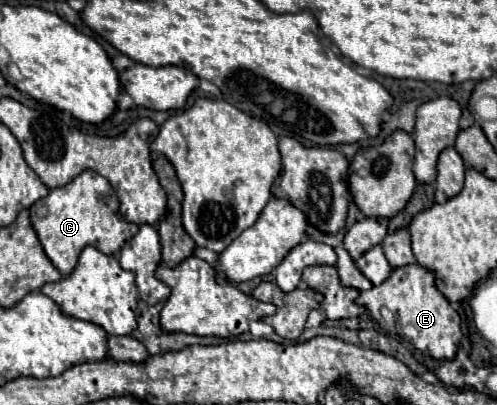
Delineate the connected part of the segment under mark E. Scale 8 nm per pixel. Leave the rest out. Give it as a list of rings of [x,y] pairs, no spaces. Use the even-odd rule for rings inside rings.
[[[343,247],[335,249],[337,253],[337,271],[339,271],[339,281],[345,287],[359,289],[357,303],[369,309],[371,317],[381,325],[397,329],[401,337],[411,341],[421,353],[433,357],[433,359],[453,359],[457,353],[457,343],[461,339],[461,317],[457,311],[449,305],[449,301],[441,295],[441,291],[435,287],[435,277],[429,273],[429,269],[421,265],[405,265],[401,269],[393,269],[389,279],[385,279],[379,287],[373,287],[369,279],[361,277],[357,273],[355,261],[345,253]],[[369,289],[369,291],[367,291]]]

